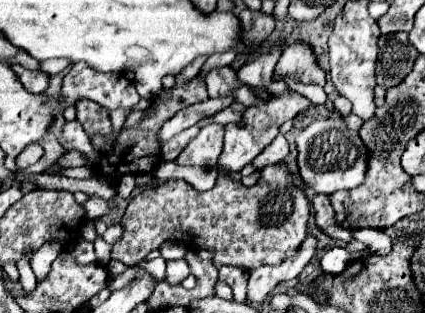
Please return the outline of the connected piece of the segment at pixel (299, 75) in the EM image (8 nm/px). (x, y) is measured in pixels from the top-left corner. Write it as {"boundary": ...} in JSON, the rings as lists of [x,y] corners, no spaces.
{"boundary":[[[305,42],[291,45],[281,53],[273,75],[277,79],[291,77],[293,81],[299,81],[305,85],[313,83],[313,85],[325,87],[325,73],[317,67],[313,51]]]}

